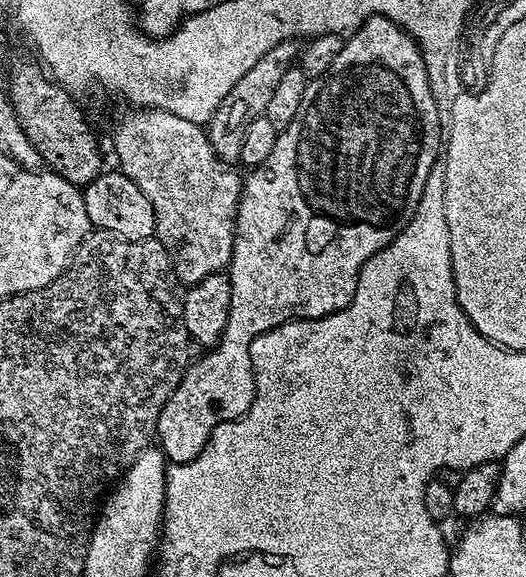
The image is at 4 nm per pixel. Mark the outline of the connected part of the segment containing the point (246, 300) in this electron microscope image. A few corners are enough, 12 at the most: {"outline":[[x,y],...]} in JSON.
{"outline":[[370,16],[241,184],[229,322],[157,418],[184,464],[249,346],[347,308],[441,156],[415,39]]}

